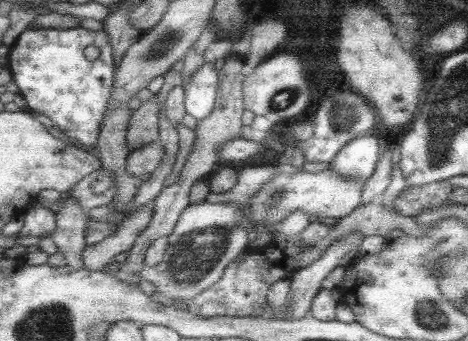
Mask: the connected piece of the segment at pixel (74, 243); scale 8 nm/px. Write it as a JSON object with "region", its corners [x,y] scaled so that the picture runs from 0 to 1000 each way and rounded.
{"region":[[[150,551],[130,563],[126,613],[118,619],[115,669],[105,698],[139,757],[141,783],[169,792],[175,786],[173,742],[184,724],[177,677],[184,672],[188,628],[150,587],[147,560]]]}

